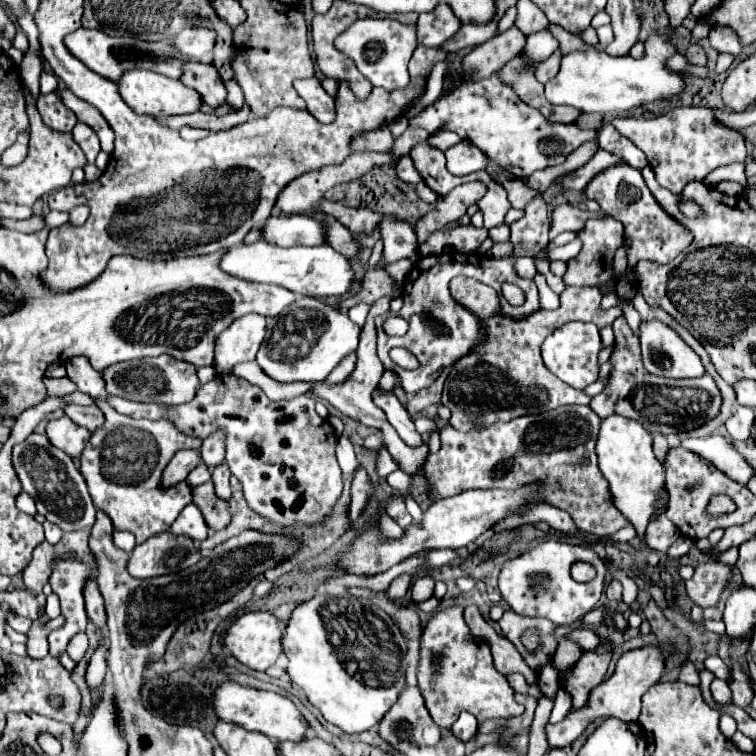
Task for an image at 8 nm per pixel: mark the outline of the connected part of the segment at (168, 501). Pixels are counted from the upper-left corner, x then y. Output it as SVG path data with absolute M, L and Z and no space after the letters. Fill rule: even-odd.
M98 401L98 407L104 413L104 423L90 435L80 455L80 473L88 483L94 505L112 519L114 529L130 531L136 535L136 543L144 543L152 535L168 531L180 511L190 503L186 483L178 483L172 489L160 487L160 475L166 463L176 451L198 449L202 441L186 437L164 419L132 419L116 413L106 401Z

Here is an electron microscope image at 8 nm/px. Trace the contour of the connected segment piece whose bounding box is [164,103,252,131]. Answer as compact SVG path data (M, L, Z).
M244 103L240 109L230 111L226 115L194 111L194 113L188 113L188 115L168 117L168 119L164 119L164 123L168 123L168 127L172 127L172 129L180 129L182 125L190 125L190 127L200 127L200 129L208 129L208 131L224 131L228 127L244 123L250 117L250 113L252 111L250 111L248 103Z

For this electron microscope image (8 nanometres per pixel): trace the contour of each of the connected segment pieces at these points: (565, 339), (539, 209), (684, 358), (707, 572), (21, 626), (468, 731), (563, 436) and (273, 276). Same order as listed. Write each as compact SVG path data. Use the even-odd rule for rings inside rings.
M566 323L546 337L542 345L544 365L574 389L584 389L598 379L598 351L602 349L598 327L592 323Z
M534 195L524 207L524 217L510 225L510 243L514 245L516 255L536 255L548 245L550 217L544 197Z
M658 319L640 323L642 363L646 371L660 377L702 377L706 373L700 357L680 335Z
M698 565L690 581L686 581L688 597L702 609L716 607L722 593L732 585L732 567L722 565Z
M10 613L7 617L8 624L15 630L21 630L21 632L27 632L32 625L32 620L16 615L15 613Z
M470 713L460 715L460 719L458 719L458 721L454 723L454 727L452 727L454 735L456 735L458 739L462 739L462 741L470 741L470 739L474 737L476 729L478 729L478 721L476 721L476 717L470 715Z
M588 405L558 407L550 413L524 415L508 423L472 427L466 433L444 425L440 429L440 451L430 453L424 463L426 485L434 485L430 497L434 501L446 499L468 489L516 491L528 483L540 483L542 491L538 495L546 499L548 505L570 513L582 531L608 537L628 521L612 507L608 485L596 463L594 445L598 427L600 417ZM446 479L452 479L452 491ZM434 491L438 491L438 495L434 495Z
M266 241L258 243L240 243L238 247L228 249L220 259L220 269L228 275L236 275L244 281L280 285L292 293L308 297L338 297L344 295L352 285L352 269L344 255L334 251L328 245L316 247L276 247Z

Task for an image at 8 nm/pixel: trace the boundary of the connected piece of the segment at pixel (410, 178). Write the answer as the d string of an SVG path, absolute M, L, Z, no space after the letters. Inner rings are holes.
M402 155L402 157L398 159L396 173L398 173L398 177L400 177L402 181L406 181L406 183L418 183L418 181L422 181L422 177L418 175L418 171L416 171L410 155Z

